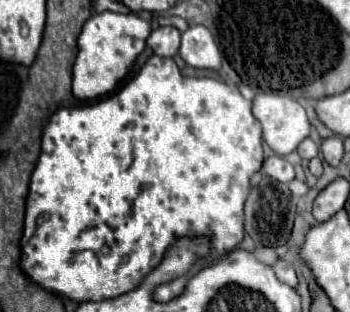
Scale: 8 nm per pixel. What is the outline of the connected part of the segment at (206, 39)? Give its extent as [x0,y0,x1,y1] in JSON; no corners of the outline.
[182,26,222,70]

